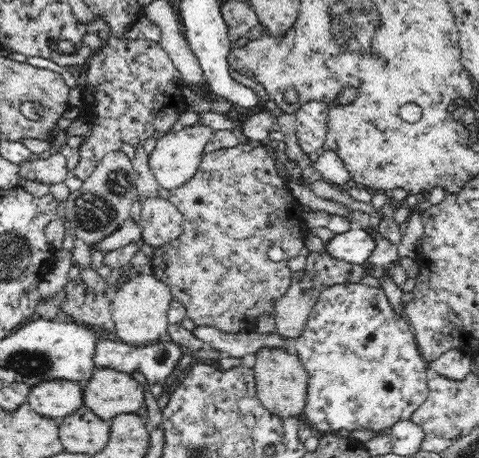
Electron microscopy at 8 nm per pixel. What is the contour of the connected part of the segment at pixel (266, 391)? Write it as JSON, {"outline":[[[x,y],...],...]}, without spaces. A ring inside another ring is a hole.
{"outline":[[[262,348],[256,352],[256,363],[253,367],[257,396],[272,415],[278,419],[304,418],[308,401],[308,373],[300,362],[298,355],[279,348]]]}

